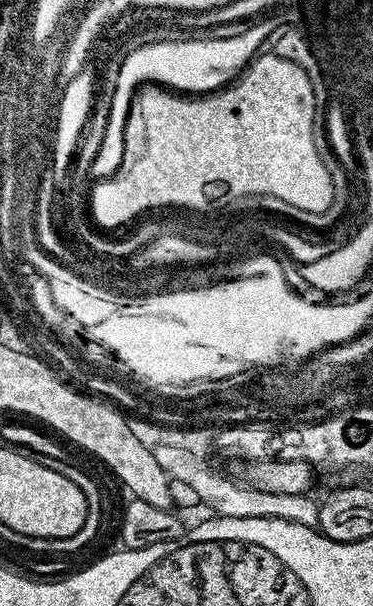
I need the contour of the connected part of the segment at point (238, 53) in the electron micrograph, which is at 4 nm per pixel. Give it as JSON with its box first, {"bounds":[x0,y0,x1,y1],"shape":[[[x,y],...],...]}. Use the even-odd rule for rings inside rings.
{"bounds":[92,20,273,180],"shape":[[[265,20],[254,21],[244,27],[246,30],[242,34],[229,34],[226,38],[200,36],[176,42],[156,42],[150,46],[135,48],[135,52],[131,52],[131,56],[123,60],[117,71],[118,91],[113,120],[107,126],[99,156],[96,156],[92,165],[92,177],[97,180],[111,178],[119,168],[125,147],[125,119],[129,117],[129,107],[133,105],[134,97],[142,87],[152,83],[149,82],[152,78],[161,78],[162,87],[172,88],[177,92],[216,92],[222,89],[226,84],[232,83],[253,61],[262,49],[260,46],[265,41],[270,41],[269,33],[272,32],[273,26],[269,22],[261,21]]]}

